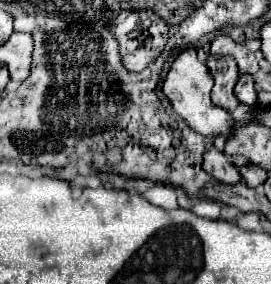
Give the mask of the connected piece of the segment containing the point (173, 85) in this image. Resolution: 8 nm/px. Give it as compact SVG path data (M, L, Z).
M184 48L174 58L166 80L162 82L162 92L170 100L172 108L180 114L180 118L190 122L190 128L194 128L198 134L204 136L216 136L216 134L230 134L234 126L234 118L228 110L222 110L212 104L210 100L212 90L212 74L208 74L208 66L198 58L198 52L194 48Z

